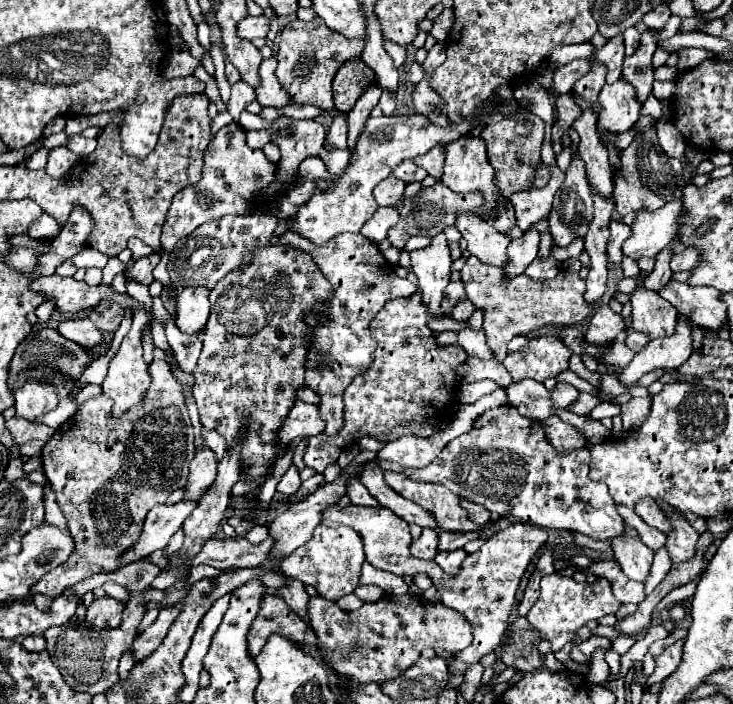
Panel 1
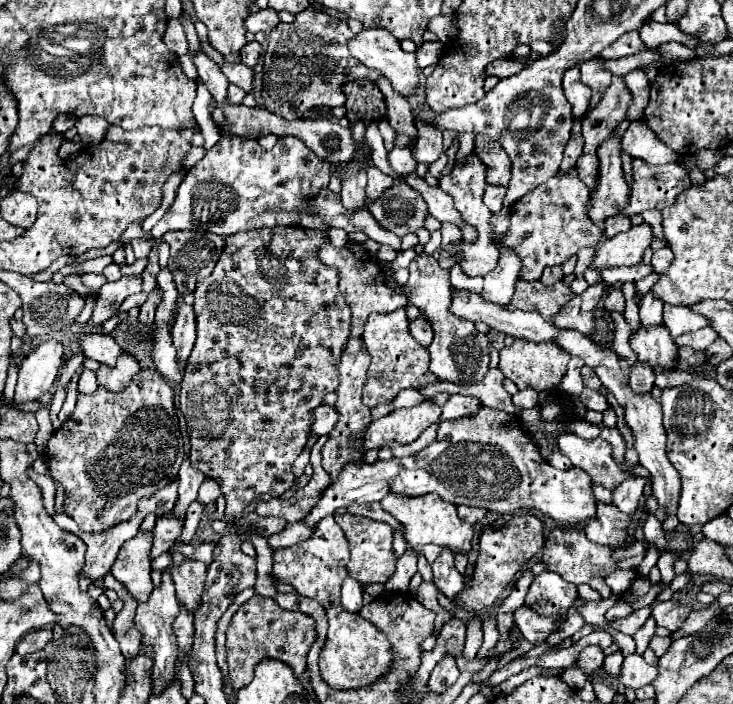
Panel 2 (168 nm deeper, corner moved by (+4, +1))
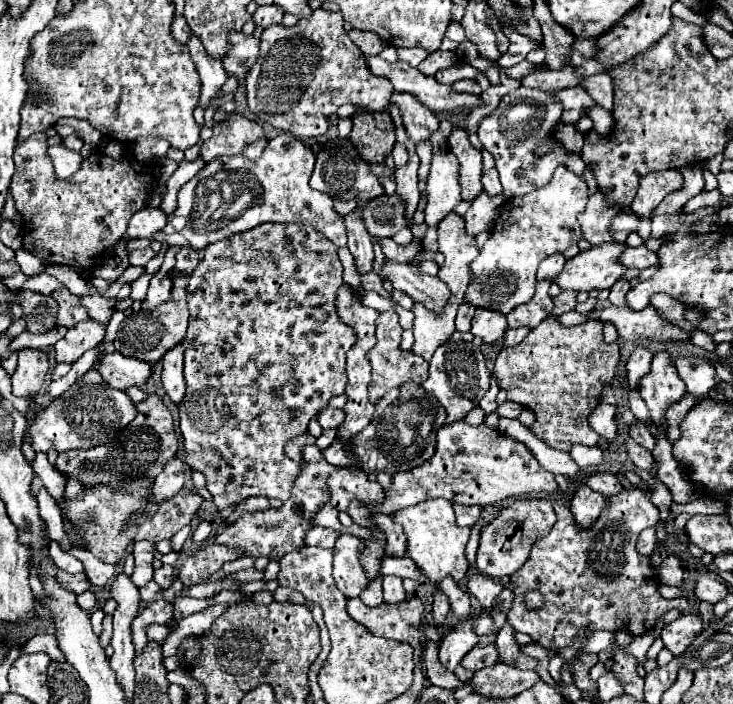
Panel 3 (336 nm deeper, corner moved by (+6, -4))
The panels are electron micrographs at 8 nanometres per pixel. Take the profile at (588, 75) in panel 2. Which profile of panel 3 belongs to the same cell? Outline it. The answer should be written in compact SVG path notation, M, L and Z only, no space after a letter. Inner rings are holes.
M572 87L572 89L562 89L554 93L558 101L562 101L562 123L576 123L580 117L586 115L586 109L594 105L594 99L582 89L582 87Z

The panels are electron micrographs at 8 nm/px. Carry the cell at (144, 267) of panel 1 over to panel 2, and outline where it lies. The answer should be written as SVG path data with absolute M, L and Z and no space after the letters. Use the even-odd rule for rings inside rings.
M132 274L132 276L122 276L116 282L106 282L100 288L100 296L94 308L94 314L90 318L90 324L104 324L108 318L114 316L116 308L124 302L126 296L142 292L142 276Z

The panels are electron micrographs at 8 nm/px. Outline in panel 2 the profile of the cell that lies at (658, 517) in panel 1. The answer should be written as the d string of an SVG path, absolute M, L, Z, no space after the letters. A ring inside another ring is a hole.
M634 478L634 480L622 482L622 484L614 490L614 504L616 504L624 514L632 516L632 512L636 512L636 508L640 506L642 484L646 484L646 478Z

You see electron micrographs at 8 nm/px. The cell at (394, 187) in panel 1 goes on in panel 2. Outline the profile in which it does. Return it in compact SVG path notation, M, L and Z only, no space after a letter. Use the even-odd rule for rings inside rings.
M376 166L368 168L368 184L366 184L366 196L370 200L376 200L382 196L384 190L388 190L394 184L394 178L380 172Z

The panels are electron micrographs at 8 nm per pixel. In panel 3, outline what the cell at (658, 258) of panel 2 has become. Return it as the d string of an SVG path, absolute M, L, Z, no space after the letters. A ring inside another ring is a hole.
M642 245L642 247L636 247L636 249L626 247L624 253L622 253L622 257L620 257L620 261L622 261L624 267L646 269L646 267L650 267L650 265L656 265L656 263L658 263L658 257L656 257L656 253L648 251L648 249Z

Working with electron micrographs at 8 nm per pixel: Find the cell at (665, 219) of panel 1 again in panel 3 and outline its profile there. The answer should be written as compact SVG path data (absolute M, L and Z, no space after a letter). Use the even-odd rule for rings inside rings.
M604 243L588 251L580 251L568 259L564 269L554 277L554 283L562 291L590 293L598 289L610 289L624 273L626 267L618 263L626 243Z

